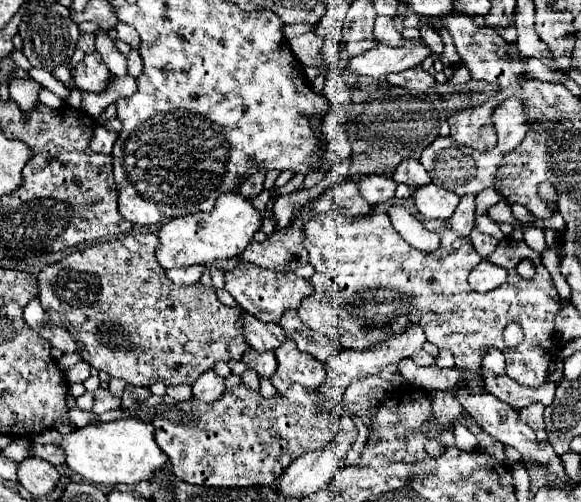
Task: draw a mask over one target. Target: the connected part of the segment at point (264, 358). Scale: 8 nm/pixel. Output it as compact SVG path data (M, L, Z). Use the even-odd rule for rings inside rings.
M249 349L247 355L243 355L243 361L249 363L251 369L255 369L261 377L271 377L277 367L277 359L273 351L255 351Z

